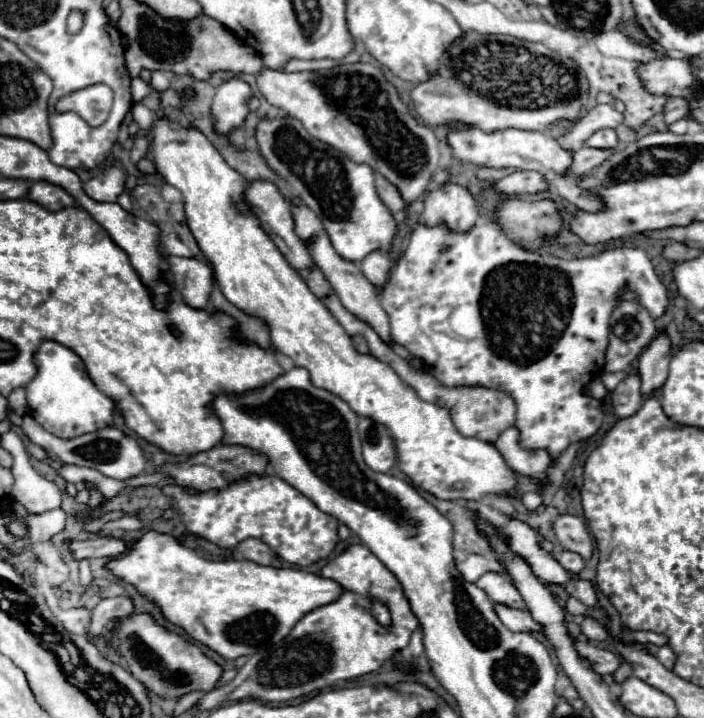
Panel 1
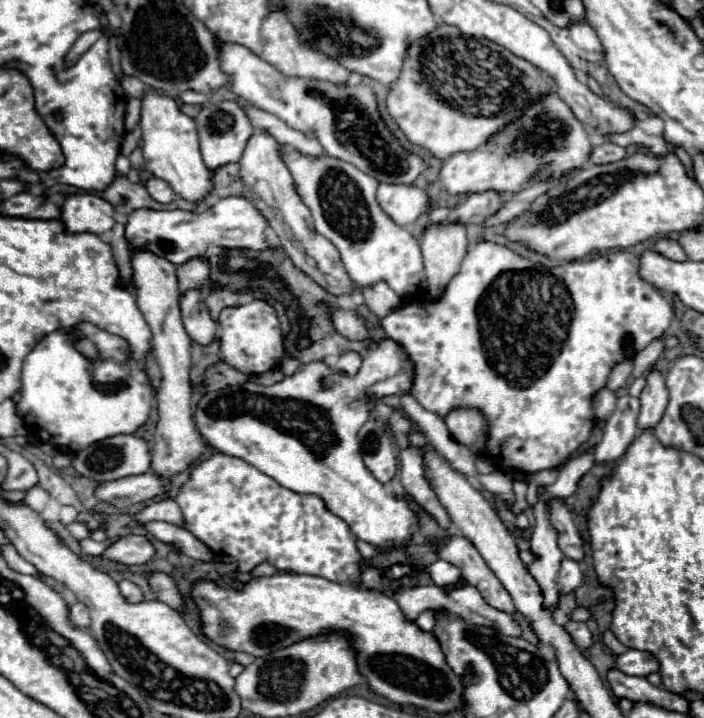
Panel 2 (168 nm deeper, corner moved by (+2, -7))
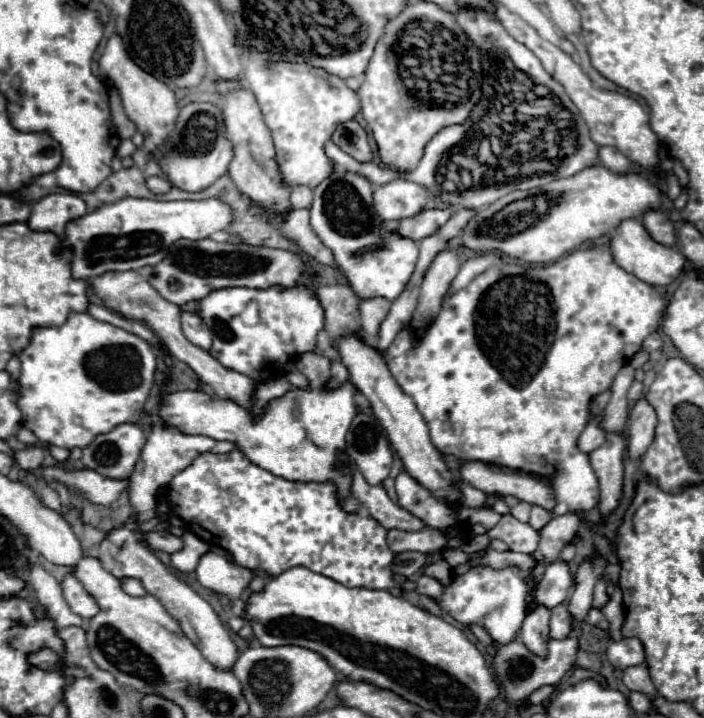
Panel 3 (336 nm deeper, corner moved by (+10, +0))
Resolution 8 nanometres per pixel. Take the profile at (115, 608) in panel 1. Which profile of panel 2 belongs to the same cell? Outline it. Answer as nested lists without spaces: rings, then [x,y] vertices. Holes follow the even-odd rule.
[[[122,581],[120,583],[120,593],[126,601],[130,603],[140,603],[142,601],[142,591],[138,589],[138,585],[134,585],[132,581]]]

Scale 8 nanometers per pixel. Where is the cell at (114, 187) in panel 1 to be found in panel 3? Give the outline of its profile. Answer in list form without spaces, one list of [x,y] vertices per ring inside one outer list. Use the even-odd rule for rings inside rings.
[[[48,194],[32,204],[32,218],[28,218],[30,230],[62,234],[66,224],[86,214],[84,200],[76,194]]]

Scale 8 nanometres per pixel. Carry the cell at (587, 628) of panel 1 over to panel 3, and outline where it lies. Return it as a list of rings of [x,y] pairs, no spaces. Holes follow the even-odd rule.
[[[560,604],[560,606],[552,608],[552,616],[550,616],[550,638],[568,638],[568,634],[570,634],[570,614]]]

